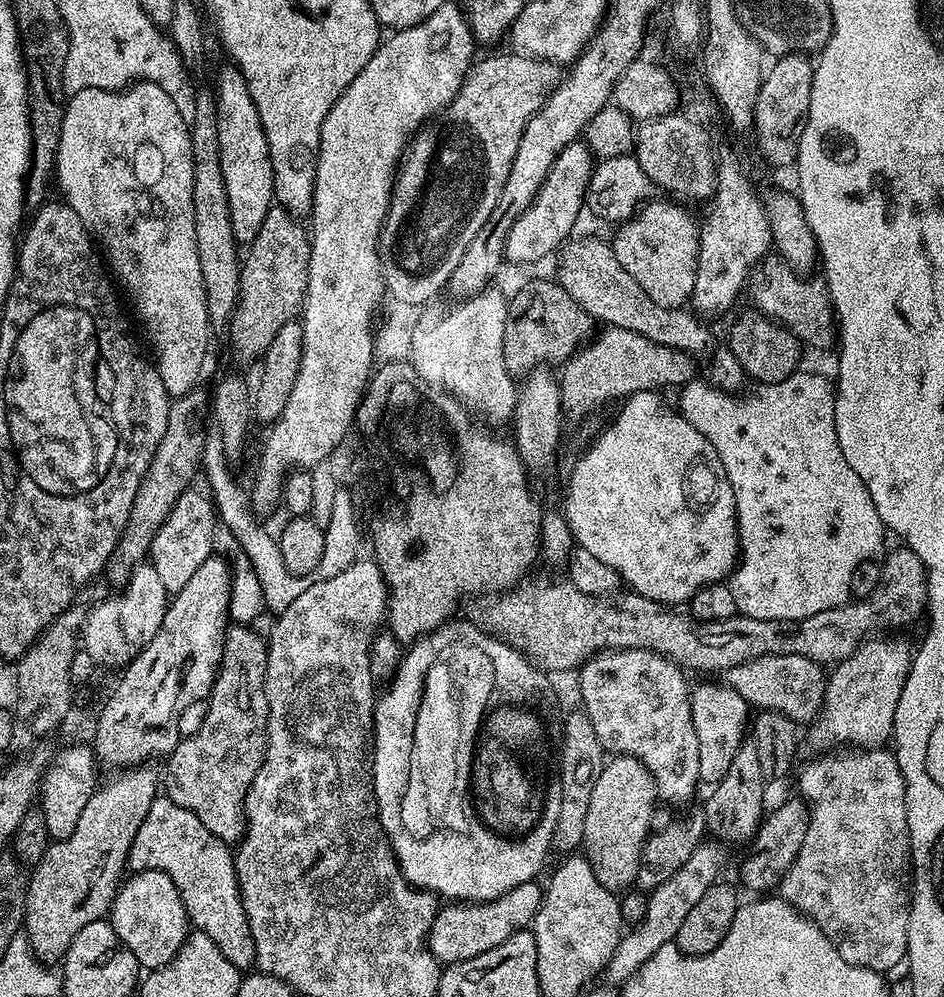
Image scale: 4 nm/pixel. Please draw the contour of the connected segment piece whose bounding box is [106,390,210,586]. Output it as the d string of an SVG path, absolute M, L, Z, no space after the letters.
M200 391L188 392L169 407L166 434L162 434L162 442L134 498L130 518L122 530L120 541L116 543L116 549L112 551L112 556L108 560L106 577L108 576L112 584L117 586L127 584L136 565L151 553L154 534L158 534L162 522L166 522L174 502L178 502L182 493L189 491L191 484L188 483L195 478L196 474L198 476L206 433L204 418L206 422L210 407L209 393Z

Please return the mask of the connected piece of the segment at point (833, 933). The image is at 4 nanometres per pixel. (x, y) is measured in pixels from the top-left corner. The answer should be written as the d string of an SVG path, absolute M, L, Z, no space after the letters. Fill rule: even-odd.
M852 750L849 756L826 756L822 760L814 760L800 772L801 797L806 798L810 805L808 829L806 838L802 838L802 850L794 858L790 870L780 881L779 895L791 908L796 909L801 916L812 920L818 925L829 940L835 943L836 949L855 968L869 968L881 974L888 974L891 968L905 963L908 955L908 910L910 907L910 865L912 863L912 843L908 833L908 819L906 818L906 790L902 770L898 766L895 755L888 750Z

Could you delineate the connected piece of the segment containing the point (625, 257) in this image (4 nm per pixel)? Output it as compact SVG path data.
M648 202L637 211L630 220L625 220L615 229L616 237L610 240L614 254L618 258L622 270L646 290L646 294L658 306L663 308L678 308L689 303L694 290L694 278L698 270L698 250L700 249L700 230L697 221L692 221L691 216L682 208L662 202Z

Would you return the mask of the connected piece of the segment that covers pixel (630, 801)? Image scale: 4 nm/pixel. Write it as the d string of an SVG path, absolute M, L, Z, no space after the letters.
M613 755L605 763L598 774L598 782L594 782L594 794L590 794L582 852L587 856L598 882L611 892L619 893L635 885L640 851L648 833L654 828L652 815L656 812L656 804L656 783L642 762L632 756Z

